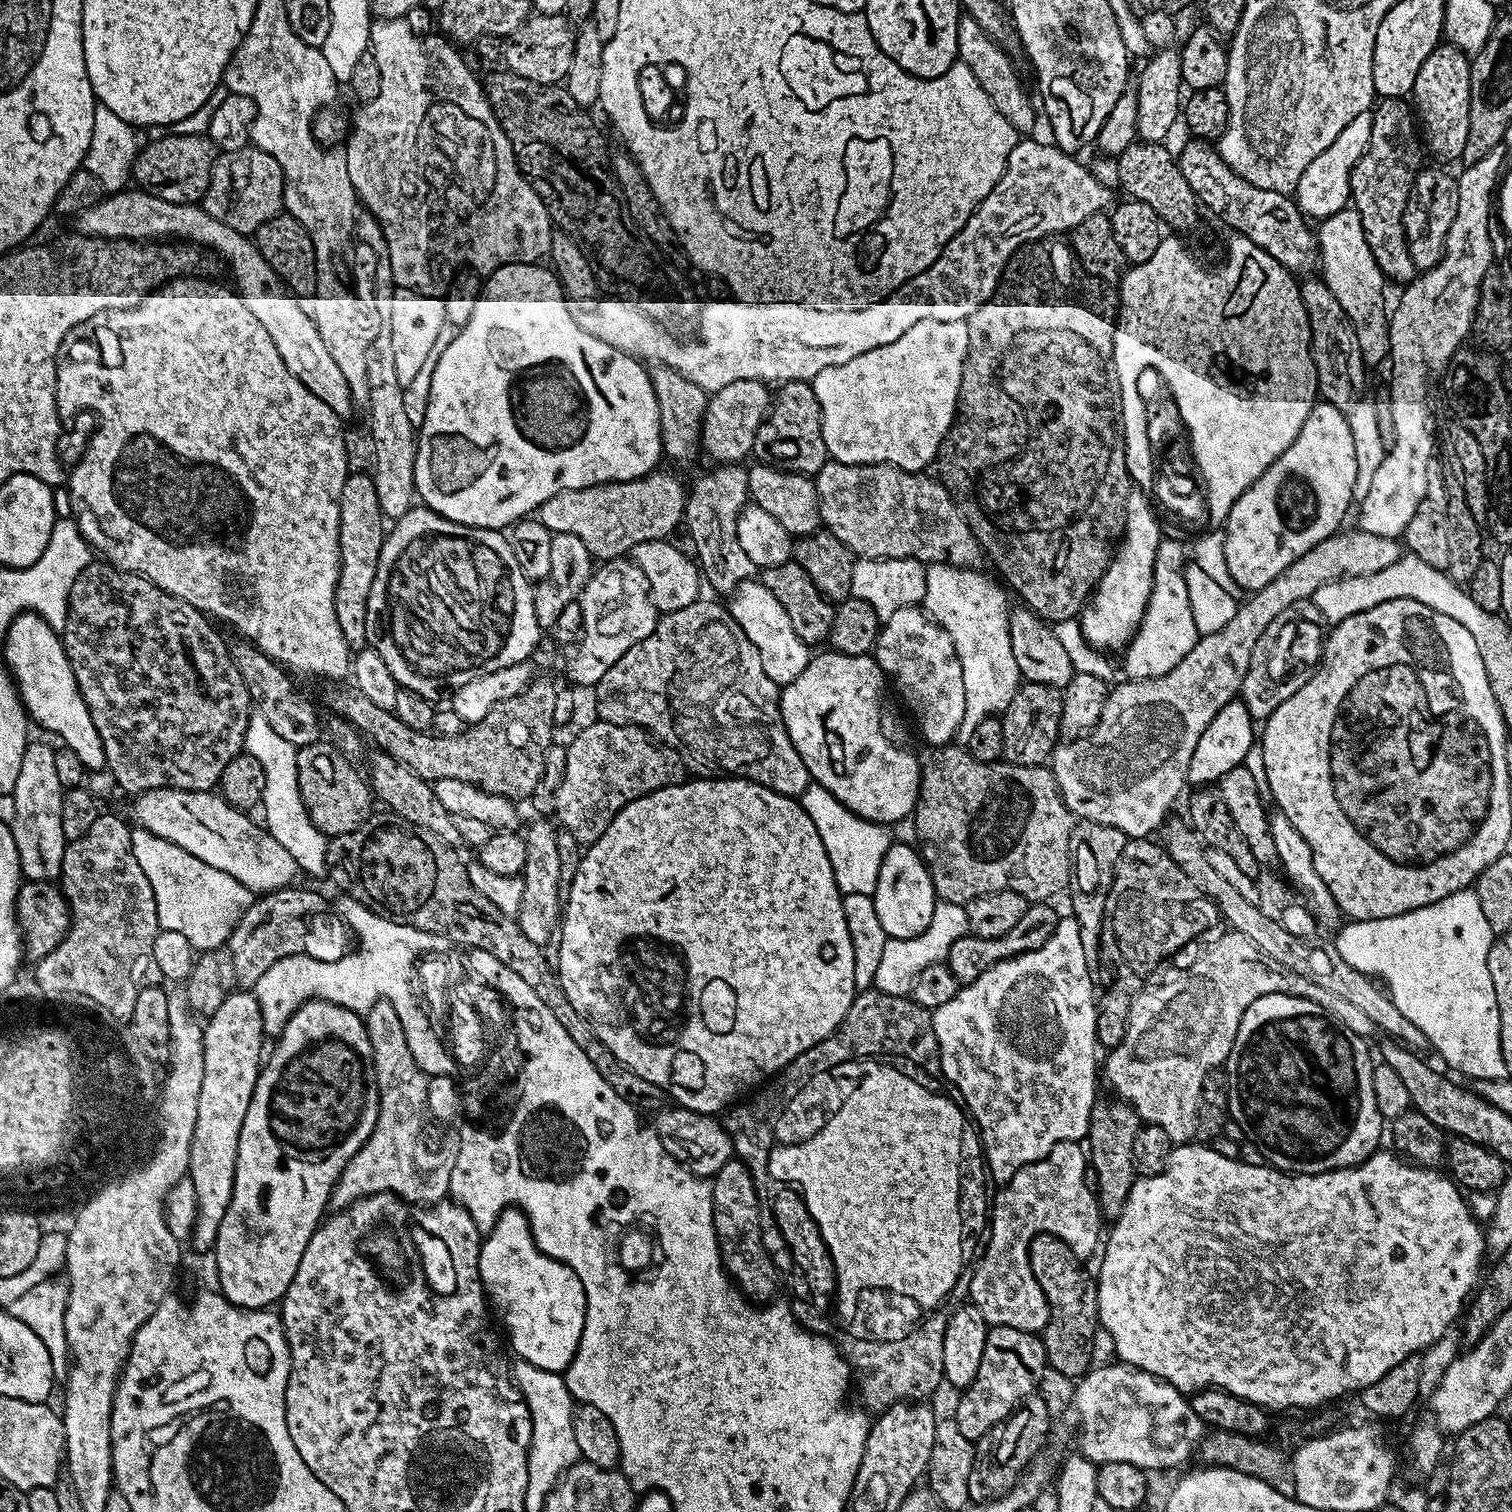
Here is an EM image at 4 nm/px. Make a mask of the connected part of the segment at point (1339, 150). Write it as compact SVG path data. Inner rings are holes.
M1372 112L1358 114L1358 118L1354 118L1354 122L1350 122L1350 126L1346 126L1346 130L1342 130L1342 134L1338 134L1338 138L1334 138L1334 142L1330 142L1330 146L1326 146L1326 150L1322 150L1322 154L1318 154L1314 162L1310 162L1310 166L1306 166L1306 174L1302 174L1302 178L1296 183L1294 193L1296 205L1305 217L1319 222L1349 207L1352 195L1350 174L1370 142L1371 129Z

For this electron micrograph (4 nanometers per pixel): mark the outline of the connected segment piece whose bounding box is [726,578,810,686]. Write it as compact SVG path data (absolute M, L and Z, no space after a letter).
M753 578L737 586L729 600L732 601L726 604L728 614L733 616L735 623L745 631L746 637L757 646L766 674L779 686L794 682L794 678L806 670L810 648L800 641L798 634L794 634L794 626L790 626L790 618L786 618L786 610L782 610L778 598L766 590L763 582Z

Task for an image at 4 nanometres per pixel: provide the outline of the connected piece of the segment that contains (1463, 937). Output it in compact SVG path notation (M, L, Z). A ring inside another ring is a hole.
M1474 890L1455 892L1438 902L1434 902L1430 906L1422 906L1418 910L1410 910L1401 916L1378 918L1377 920L1352 920L1345 923L1335 933L1335 936L1334 943L1338 954L1342 954L1342 959L1350 966L1354 966L1354 970L1362 970L1367 976L1379 978L1388 995L1392 997L1394 1006L1398 1006L1398 1010L1411 1014L1414 1026L1418 1026L1422 1030L1422 1034L1428 1036L1428 1044L1431 1047L1436 1047L1437 1054L1450 1067L1457 1068L1462 1075L1468 1076L1467 1078L1471 1078L1472 1080L1502 1080L1509 1075L1506 1070L1506 1062L1502 1058L1502 1050L1500 1049L1500 1019L1498 1018L1498 1006L1496 1005L1496 995L1494 994L1494 982L1490 982L1490 966L1488 965L1488 955L1492 949L1494 934L1490 930L1490 922L1486 922L1486 914L1482 914L1480 899ZM1424 944L1432 944L1432 980L1415 980L1414 977L1408 976L1408 972L1419 970L1420 963L1424 960Z

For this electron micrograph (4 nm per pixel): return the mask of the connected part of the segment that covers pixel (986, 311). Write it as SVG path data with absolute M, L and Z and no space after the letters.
M1045 238L1023 244L1008 259L1004 274L995 296L987 300L968 321L968 354L965 357L960 383L960 402L956 409L956 418L952 427L944 435L934 461L935 479L948 491L958 510L966 518L974 538L979 542L983 555L992 559L992 564L1004 575L1003 583L1013 593L1021 596L1023 603L1031 608L1045 622L1076 620L1083 607L1088 603L1096 583L1104 577L1109 562L1123 537L1126 502L1134 491L1132 475L1126 466L1124 449L1124 426L1084 426L1084 402L1072 402L1072 392L1066 392L1066 364L1052 364L1052 342L1050 332L1070 332L1086 342L1090 348L1114 348L1114 330L1118 315L1118 292L1115 287L1104 284L1098 278L1078 270L1076 257L1071 247L1060 238Z

